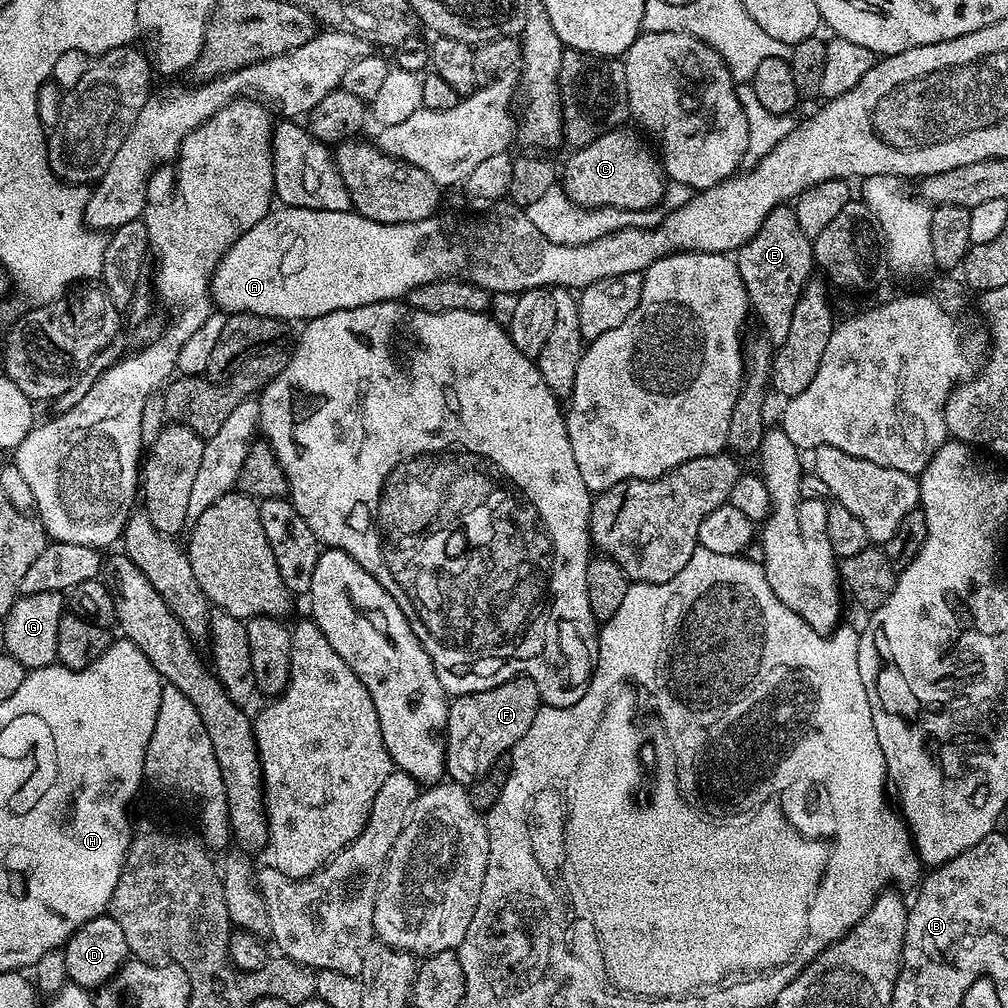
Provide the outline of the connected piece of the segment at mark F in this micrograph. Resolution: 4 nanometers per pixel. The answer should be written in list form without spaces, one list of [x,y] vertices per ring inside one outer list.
[[[515,676],[512,680],[501,680],[492,688],[474,694],[455,697],[448,706],[448,729],[444,732],[444,764],[446,776],[453,784],[471,786],[487,776],[501,763],[500,756],[507,757],[513,746],[530,730],[534,714],[542,707],[538,686],[528,676]]]

